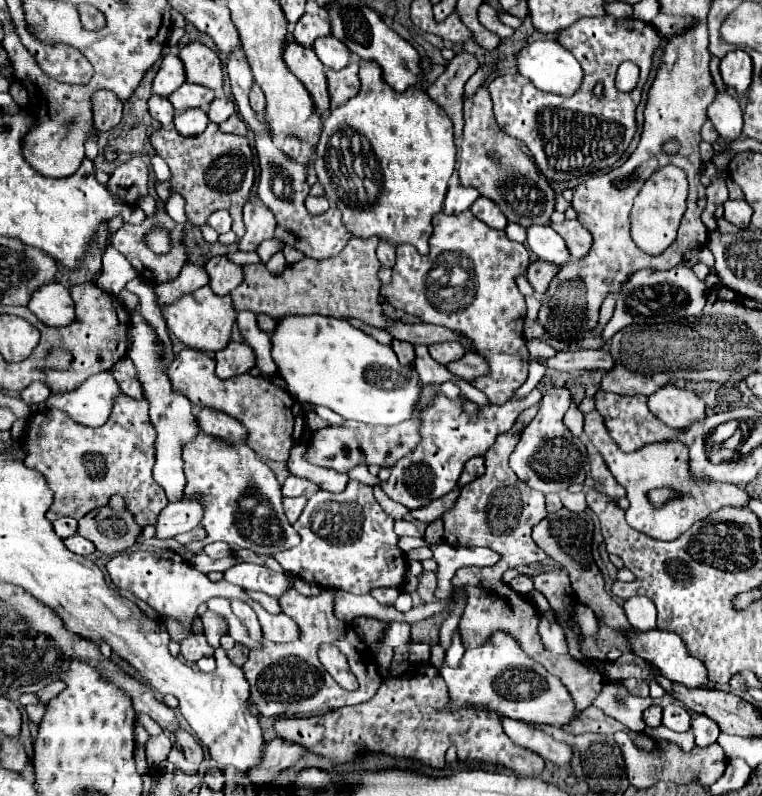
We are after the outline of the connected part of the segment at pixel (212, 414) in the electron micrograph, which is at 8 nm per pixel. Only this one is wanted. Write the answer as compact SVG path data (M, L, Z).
M202 406L194 410L194 416L200 430L206 434L230 440L230 444L246 440L246 428L236 418L230 418L228 414L222 414L220 410L210 410Z

